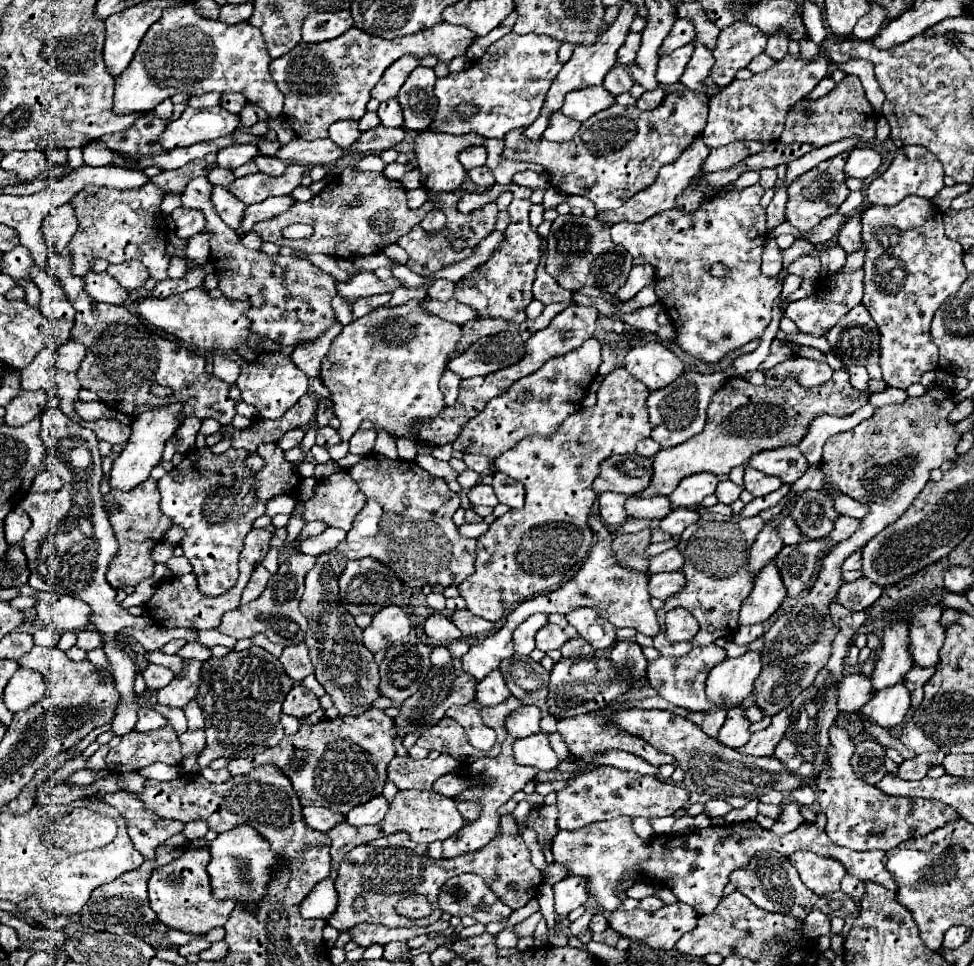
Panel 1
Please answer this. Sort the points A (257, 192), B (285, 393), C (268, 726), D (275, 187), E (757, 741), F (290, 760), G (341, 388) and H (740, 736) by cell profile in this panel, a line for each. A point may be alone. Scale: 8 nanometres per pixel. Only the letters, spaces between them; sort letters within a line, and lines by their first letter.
A D
B
C
E
F
G
H

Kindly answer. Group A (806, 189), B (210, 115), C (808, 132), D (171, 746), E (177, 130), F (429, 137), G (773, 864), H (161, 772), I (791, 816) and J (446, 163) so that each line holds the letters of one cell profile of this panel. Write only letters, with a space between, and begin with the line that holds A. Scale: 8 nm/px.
A
B E
C
D
F J
G
H
I

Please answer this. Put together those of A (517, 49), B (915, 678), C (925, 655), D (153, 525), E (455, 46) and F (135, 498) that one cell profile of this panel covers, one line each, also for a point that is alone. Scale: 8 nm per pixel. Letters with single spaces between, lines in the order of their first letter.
A
B
C
D F
E

